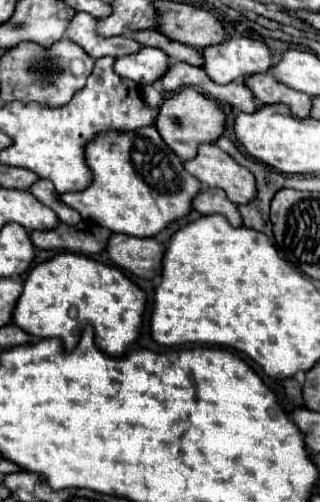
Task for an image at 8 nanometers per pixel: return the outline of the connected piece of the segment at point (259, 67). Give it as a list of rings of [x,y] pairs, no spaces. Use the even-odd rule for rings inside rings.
[[[228,38],[202,50],[204,72],[218,84],[228,84],[250,74],[262,74],[274,64],[264,42],[252,38]]]

